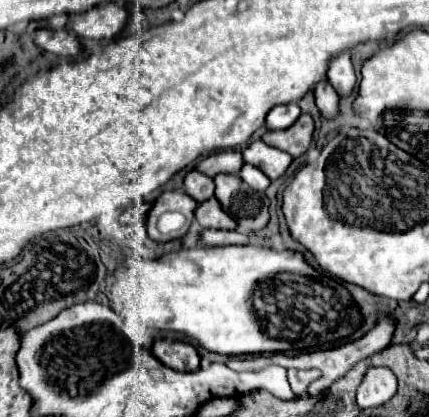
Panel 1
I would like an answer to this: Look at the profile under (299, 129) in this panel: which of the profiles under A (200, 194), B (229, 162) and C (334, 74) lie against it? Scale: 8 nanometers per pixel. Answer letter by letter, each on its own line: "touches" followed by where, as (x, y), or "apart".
A: apart
B: apart
C: apart

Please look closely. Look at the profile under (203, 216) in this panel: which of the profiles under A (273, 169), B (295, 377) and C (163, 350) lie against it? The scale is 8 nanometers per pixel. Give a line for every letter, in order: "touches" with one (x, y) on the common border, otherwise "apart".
A: apart
B: apart
C: apart

